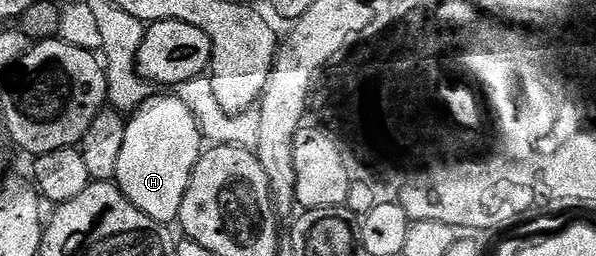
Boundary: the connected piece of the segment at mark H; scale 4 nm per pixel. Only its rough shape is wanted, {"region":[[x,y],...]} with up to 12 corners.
{"region":[[177,95],[126,121],[115,184],[172,223],[206,148]]}

